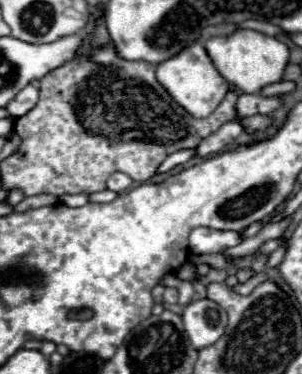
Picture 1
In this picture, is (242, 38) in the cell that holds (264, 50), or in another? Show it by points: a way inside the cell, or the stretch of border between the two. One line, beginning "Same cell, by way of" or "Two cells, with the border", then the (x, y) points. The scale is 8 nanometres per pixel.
Same cell, by way of (253, 42)

